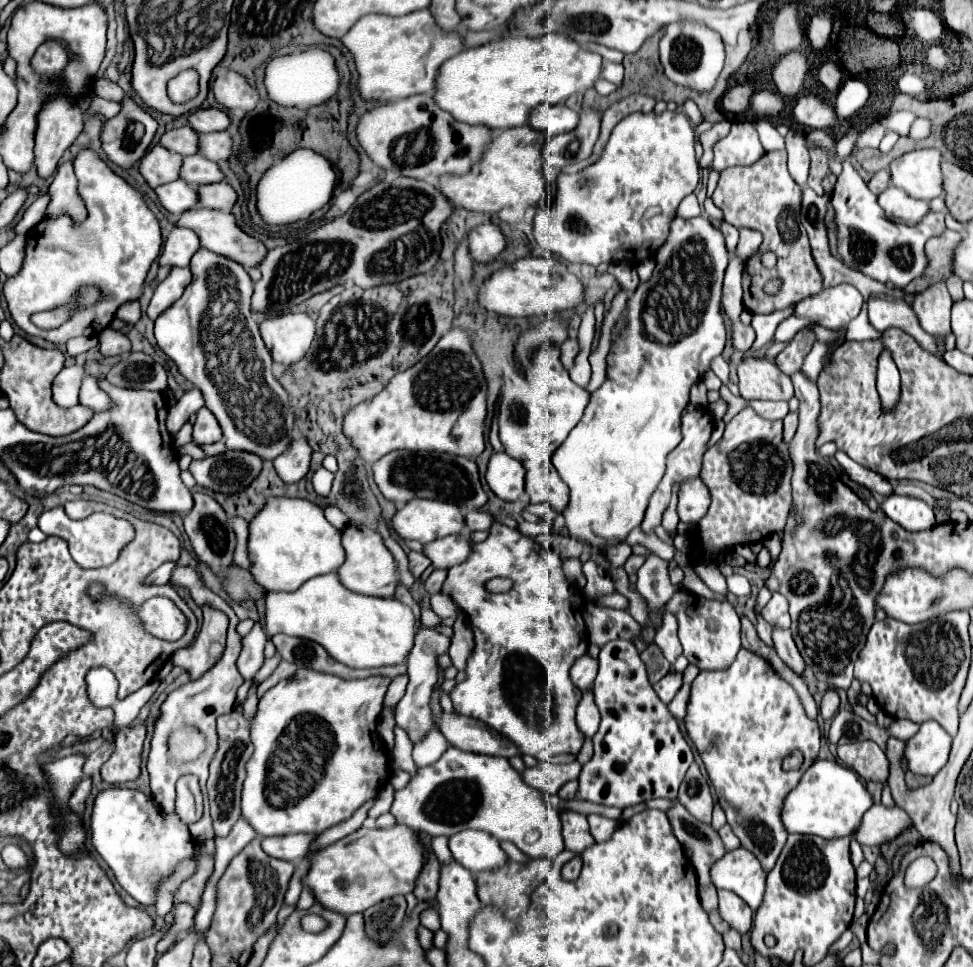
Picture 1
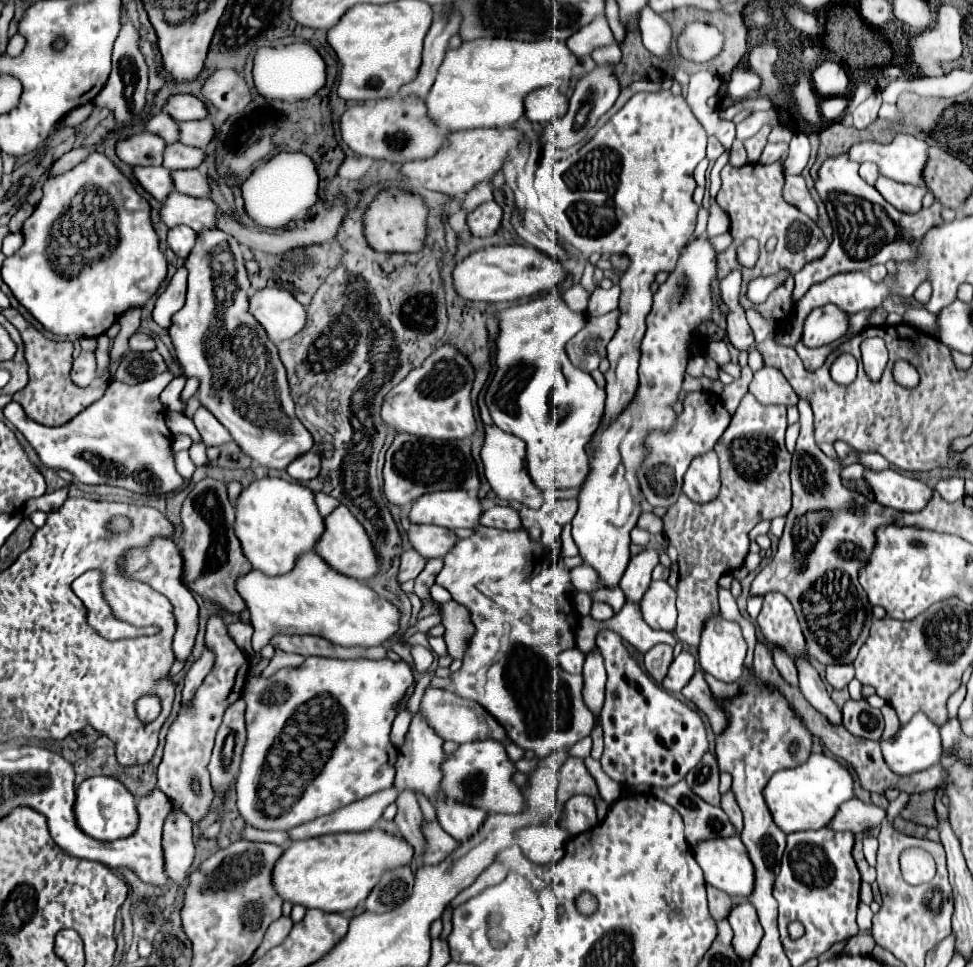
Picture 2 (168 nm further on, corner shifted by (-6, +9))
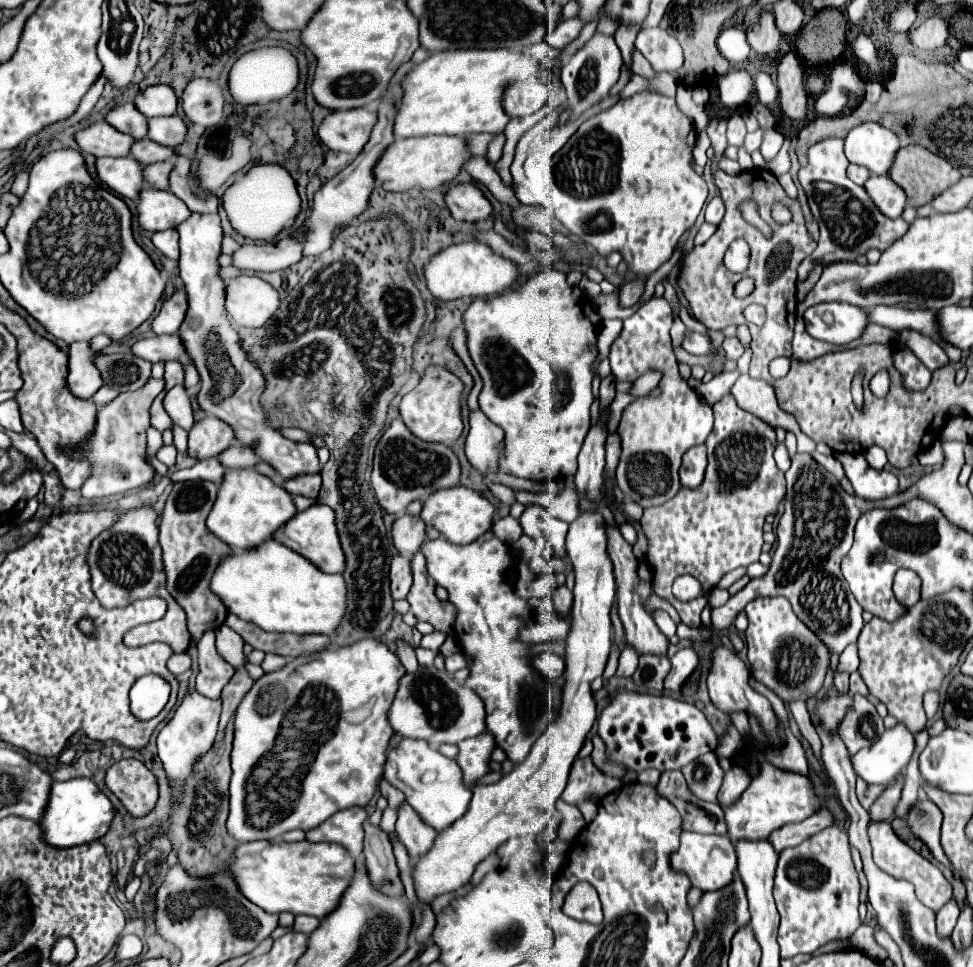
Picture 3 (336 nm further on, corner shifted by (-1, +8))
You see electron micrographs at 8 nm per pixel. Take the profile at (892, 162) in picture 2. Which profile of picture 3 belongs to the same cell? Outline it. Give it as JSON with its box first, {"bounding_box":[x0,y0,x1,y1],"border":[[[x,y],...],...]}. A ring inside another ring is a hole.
{"bounding_box":[845,122,899,176],"border":[[[865,122],[853,128],[845,138],[847,160],[851,164],[865,166],[871,174],[877,176],[889,174],[899,148],[899,136],[875,122]]]}

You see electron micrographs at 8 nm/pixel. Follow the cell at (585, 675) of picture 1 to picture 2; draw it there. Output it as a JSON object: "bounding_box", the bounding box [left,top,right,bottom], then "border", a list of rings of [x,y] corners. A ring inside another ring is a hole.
{"bounding_box":[558,647,584,673],"border":[[[576,647],[562,651],[562,655],[558,655],[558,665],[568,671],[568,673],[582,673],[582,665],[584,665],[584,653]]]}

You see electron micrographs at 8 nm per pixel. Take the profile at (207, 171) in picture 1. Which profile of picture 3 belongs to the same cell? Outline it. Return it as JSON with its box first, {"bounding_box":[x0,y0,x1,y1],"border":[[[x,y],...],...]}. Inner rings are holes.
{"bounding_box":[133,140,175,164],"border":[[[137,140],[133,144],[133,158],[139,160],[141,164],[155,164],[155,162],[165,162],[165,160],[171,160],[175,158],[175,150],[173,148],[167,148],[167,146],[161,146],[153,140]]]}

